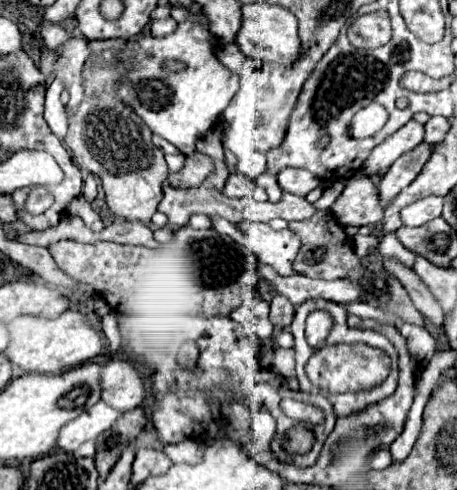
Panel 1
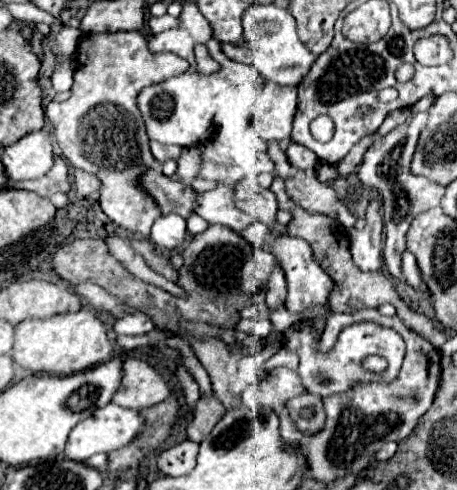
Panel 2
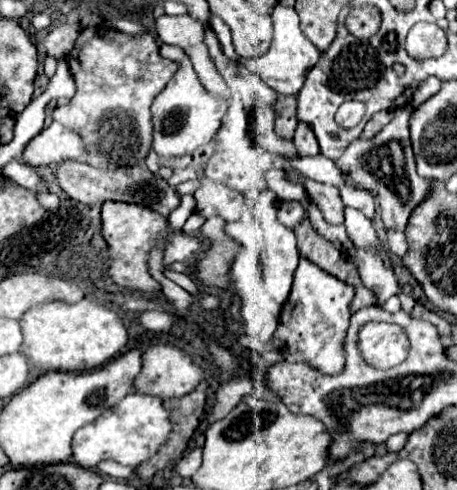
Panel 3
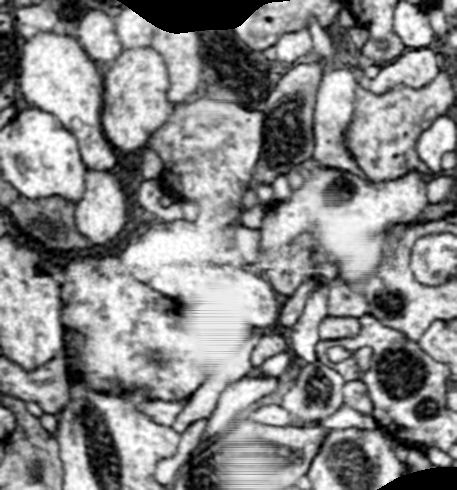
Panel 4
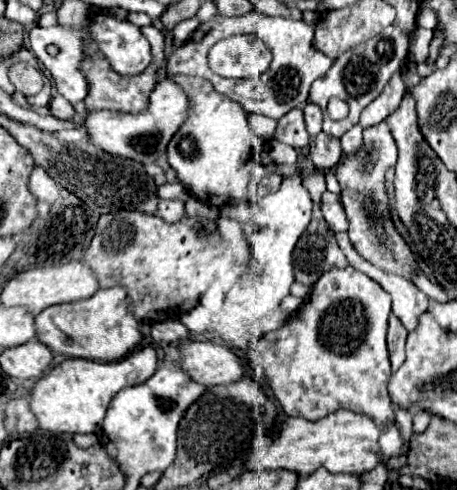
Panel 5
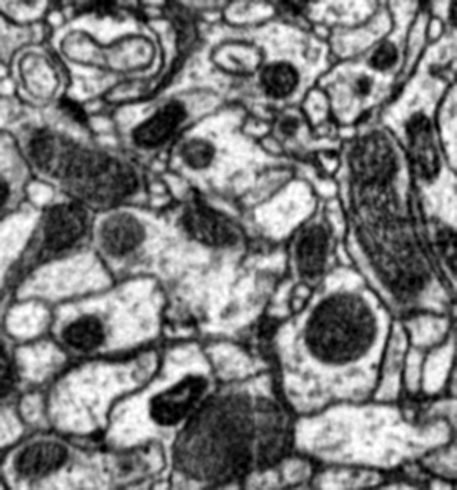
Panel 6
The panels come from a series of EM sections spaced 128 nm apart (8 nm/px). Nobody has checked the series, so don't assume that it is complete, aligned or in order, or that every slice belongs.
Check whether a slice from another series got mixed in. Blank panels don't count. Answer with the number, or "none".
none

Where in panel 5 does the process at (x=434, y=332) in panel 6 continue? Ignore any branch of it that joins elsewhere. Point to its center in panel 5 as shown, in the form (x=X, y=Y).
(x=409, y=302)

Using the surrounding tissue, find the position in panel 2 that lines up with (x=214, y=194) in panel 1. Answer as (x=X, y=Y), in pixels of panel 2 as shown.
(x=218, y=190)

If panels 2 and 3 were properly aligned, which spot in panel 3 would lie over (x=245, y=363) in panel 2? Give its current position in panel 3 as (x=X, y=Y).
(x=245, y=361)

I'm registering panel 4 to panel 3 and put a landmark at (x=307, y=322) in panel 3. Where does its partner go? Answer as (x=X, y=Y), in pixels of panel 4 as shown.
(x=158, y=323)

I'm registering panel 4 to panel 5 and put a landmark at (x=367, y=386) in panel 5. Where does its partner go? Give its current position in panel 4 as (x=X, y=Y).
(x=94, y=382)

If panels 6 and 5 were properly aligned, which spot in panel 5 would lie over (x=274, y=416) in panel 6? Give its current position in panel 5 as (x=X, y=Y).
(x=277, y=417)

